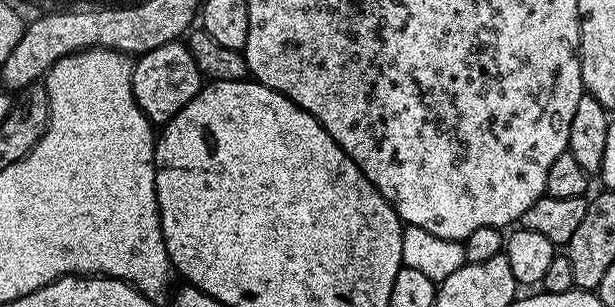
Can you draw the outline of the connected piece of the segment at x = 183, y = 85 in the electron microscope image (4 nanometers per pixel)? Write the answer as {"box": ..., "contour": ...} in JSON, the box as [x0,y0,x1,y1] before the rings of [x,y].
{"box":[132,42,204,126],"contour":[[[175,42],[156,46],[156,50],[141,53],[133,61],[132,90],[140,110],[150,119],[151,125],[165,126],[198,91],[204,87],[204,78],[185,43]]]}

